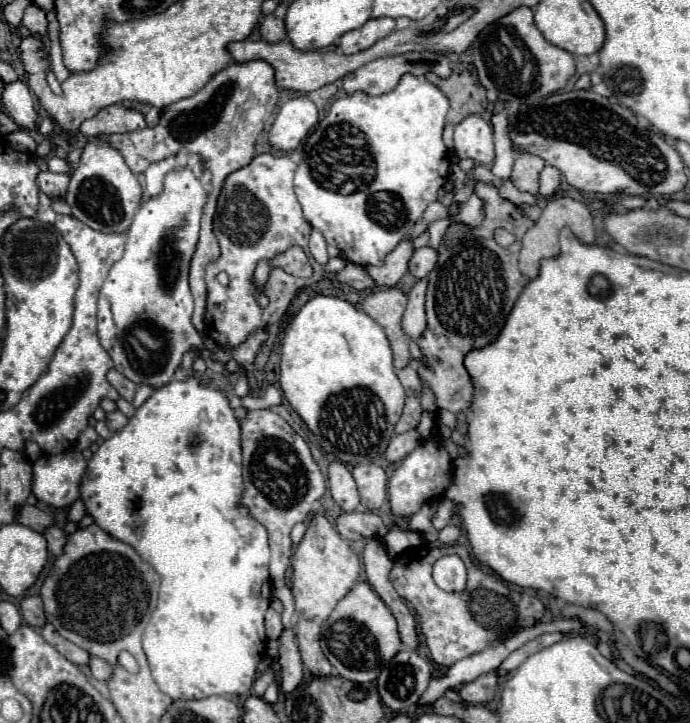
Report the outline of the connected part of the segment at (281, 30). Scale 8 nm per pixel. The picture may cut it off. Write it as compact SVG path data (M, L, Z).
M281 2L273 14L265 16L265 22L259 26L259 34L261 34L263 40L267 40L267 42L283 42L287 38L287 30L285 30L287 8L289 8L289 4Z

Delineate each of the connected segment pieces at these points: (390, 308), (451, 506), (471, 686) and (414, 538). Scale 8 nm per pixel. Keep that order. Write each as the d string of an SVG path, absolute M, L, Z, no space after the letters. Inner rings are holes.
M381 288L363 300L363 310L383 326L393 348L395 368L409 364L409 344L401 328L401 316L407 304L407 296L399 288Z
M441 500L439 502L439 506L437 506L437 514L435 514L435 518L433 518L433 526L437 528L437 530L443 530L449 522L451 522L451 518L453 518L453 514L457 512L457 504L455 502L451 502L451 500Z
M487 672L487 674L481 674L477 680L465 684L459 694L463 696L463 700L467 704L487 704L495 698L495 692L497 692L497 686L499 686L499 678L495 672Z
M393 528L391 532L387 532L387 536L383 538L383 544L387 548L387 554L391 558L395 558L397 554L401 554L407 548L422 548L427 543L418 532L411 532L411 530L401 530L401 528Z

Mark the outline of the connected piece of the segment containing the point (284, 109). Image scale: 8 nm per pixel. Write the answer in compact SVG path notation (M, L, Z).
M307 96L291 98L281 104L279 114L271 124L267 144L273 150L295 150L317 122L317 106Z

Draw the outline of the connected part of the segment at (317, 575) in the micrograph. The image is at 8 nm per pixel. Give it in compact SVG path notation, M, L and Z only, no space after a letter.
M313 516L303 540L299 542L293 554L291 592L295 598L295 610L297 610L295 638L299 644L301 660L303 660L303 666L315 676L329 676L333 670L319 646L319 632L327 616L333 612L335 604L349 594L351 586L357 584L359 572L361 572L361 562L357 554L351 550L351 546L347 544L347 540L339 536L335 526L325 516Z

